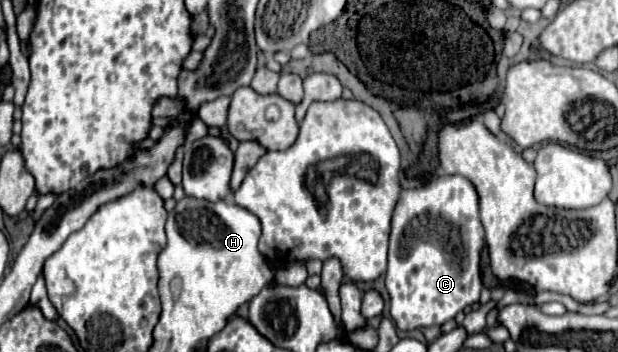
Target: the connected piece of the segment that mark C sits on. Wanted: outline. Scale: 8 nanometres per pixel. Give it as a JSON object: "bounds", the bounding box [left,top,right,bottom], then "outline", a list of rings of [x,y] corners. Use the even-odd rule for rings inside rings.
{"bounds":[385,175,485,331],"outline":[[[443,175],[427,187],[401,191],[391,223],[389,263],[385,287],[391,299],[391,319],[401,331],[413,331],[451,321],[467,305],[479,301],[483,283],[479,275],[479,255],[485,245],[485,231],[479,221],[479,195],[475,185],[461,175]]]}

